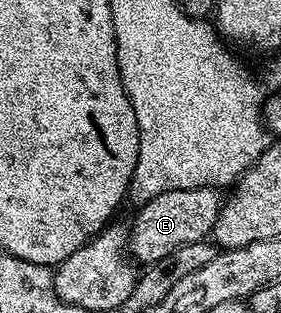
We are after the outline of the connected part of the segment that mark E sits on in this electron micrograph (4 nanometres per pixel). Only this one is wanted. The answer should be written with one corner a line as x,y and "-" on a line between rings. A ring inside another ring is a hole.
219,189
168,190
148,203
141,205
130,224
128,252
139,265
155,264
160,258
168,258
180,246
188,242
207,239
214,231
214,223
222,209
223,197
-
142,263
142,264
141,264

